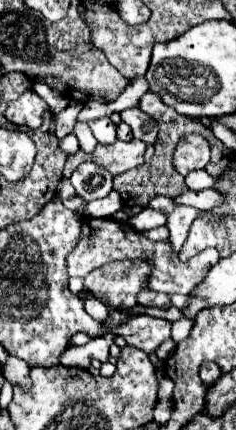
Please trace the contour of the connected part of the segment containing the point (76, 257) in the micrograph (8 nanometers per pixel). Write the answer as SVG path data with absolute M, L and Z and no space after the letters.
M83 216L83 226L81 226L81 236L75 246L75 250L67 256L67 270L69 276L79 276L85 278L91 270L111 264L115 260L145 260L151 264L151 274L147 276L147 288L155 292L177 292L177 294L191 294L191 290L207 276L211 266L217 264L217 250L207 248L193 256L187 262L181 262L175 250L171 248L171 242L153 242L139 234L135 228L131 228L127 222L115 222L113 218L89 218Z

